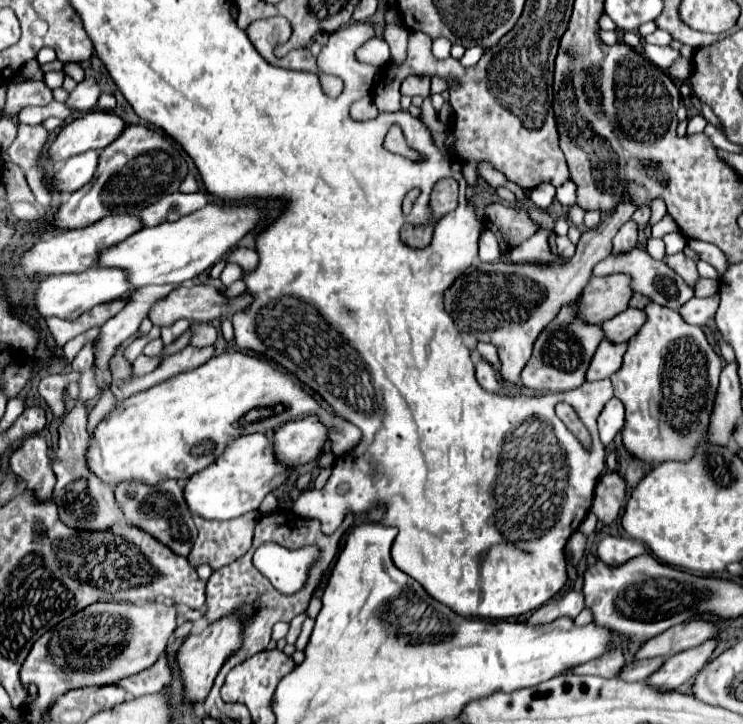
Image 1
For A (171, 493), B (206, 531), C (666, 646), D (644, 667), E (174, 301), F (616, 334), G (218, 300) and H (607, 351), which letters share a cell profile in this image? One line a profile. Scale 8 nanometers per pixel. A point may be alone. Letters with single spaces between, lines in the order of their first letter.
A
B
C
D
E G
F
H

